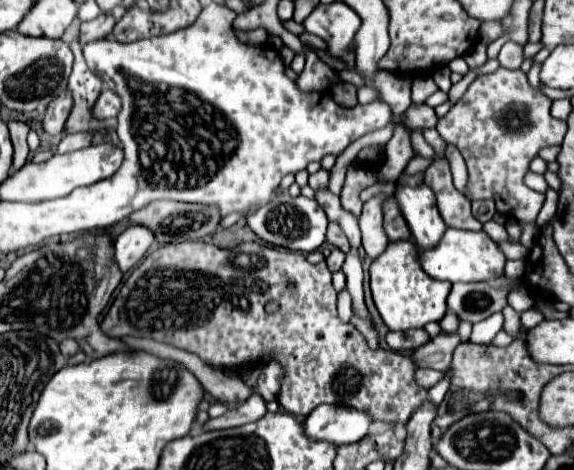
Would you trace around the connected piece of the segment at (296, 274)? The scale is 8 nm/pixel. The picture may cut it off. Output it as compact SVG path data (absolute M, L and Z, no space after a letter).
M262 240L242 242L228 250L206 242L160 246L122 284L100 328L110 338L144 336L172 344L198 354L216 368L254 368L264 356L272 356L284 368L278 402L294 416L308 416L320 404L334 404L370 412L376 422L406 424L412 412L426 400L426 390L418 388L414 380L416 366L406 354L384 348L372 350L352 324L344 324L338 318L336 290L332 288L332 274L326 262L310 264L302 254L274 248Z

